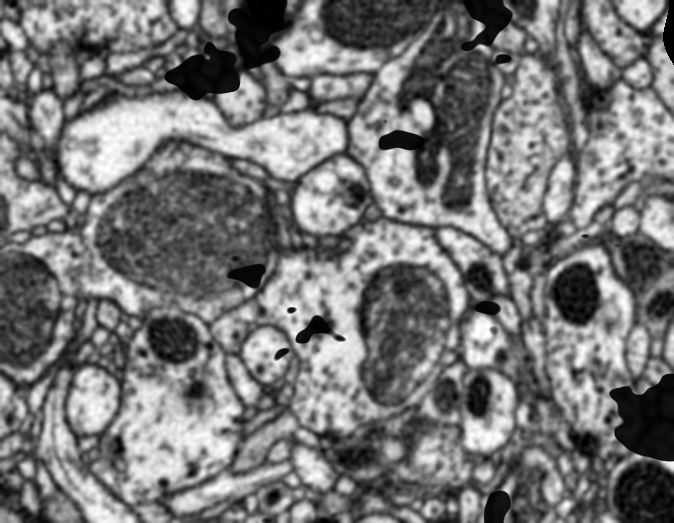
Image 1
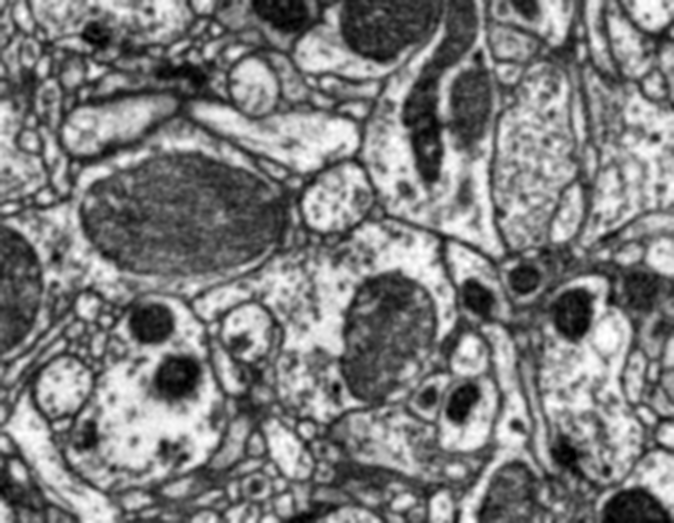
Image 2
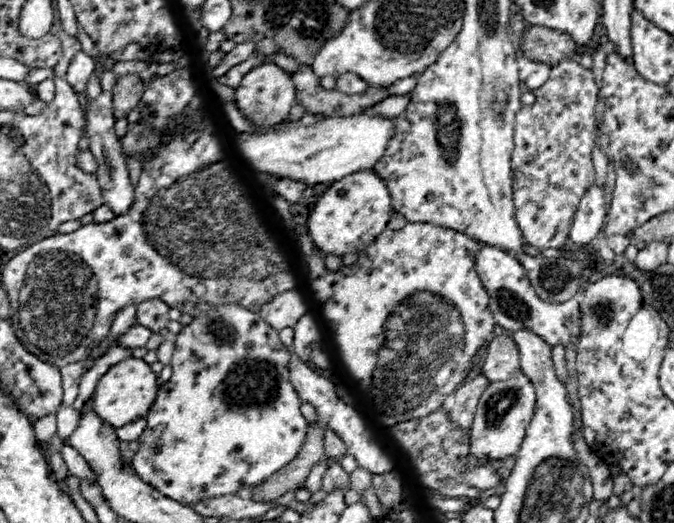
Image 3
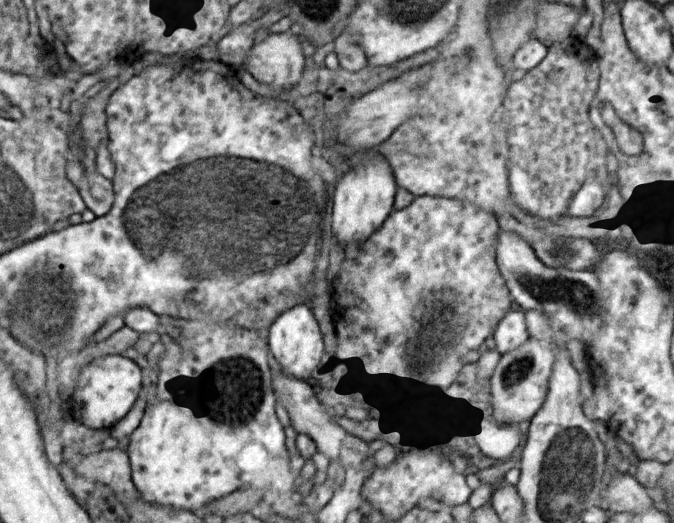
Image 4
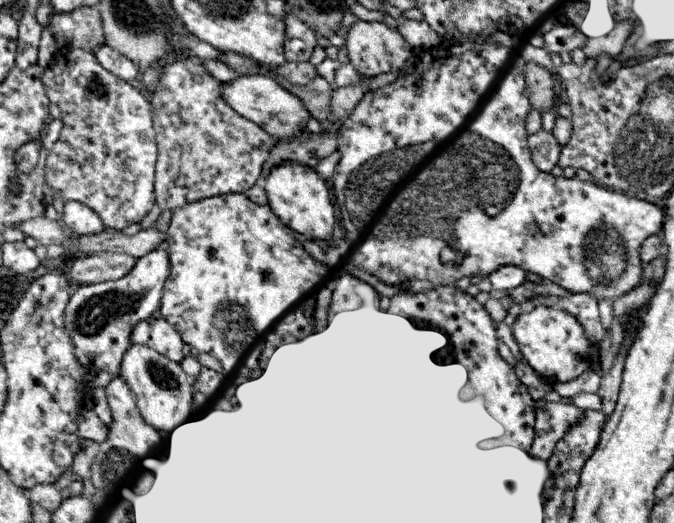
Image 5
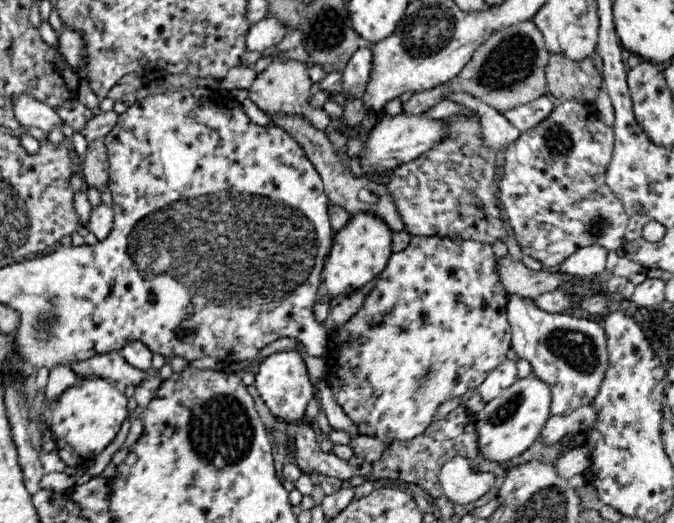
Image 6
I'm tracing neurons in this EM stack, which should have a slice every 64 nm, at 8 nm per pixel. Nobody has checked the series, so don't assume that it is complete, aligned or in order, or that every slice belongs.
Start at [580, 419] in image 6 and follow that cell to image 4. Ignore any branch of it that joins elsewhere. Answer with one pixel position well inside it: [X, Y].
[562, 467]

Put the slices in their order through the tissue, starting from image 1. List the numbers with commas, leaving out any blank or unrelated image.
1, 2, 3, 4, 5, 6

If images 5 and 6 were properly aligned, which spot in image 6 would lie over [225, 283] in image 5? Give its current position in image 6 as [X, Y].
[443, 330]

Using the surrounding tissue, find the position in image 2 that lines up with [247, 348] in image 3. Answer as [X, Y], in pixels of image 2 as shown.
[176, 343]

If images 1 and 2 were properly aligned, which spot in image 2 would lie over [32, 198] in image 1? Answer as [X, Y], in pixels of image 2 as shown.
[22, 167]

